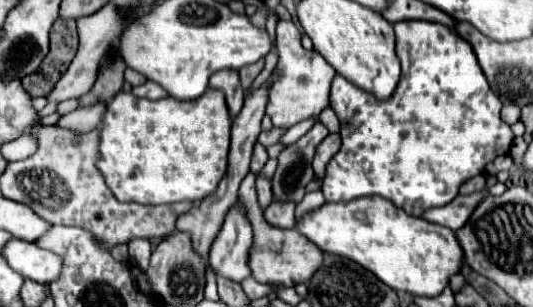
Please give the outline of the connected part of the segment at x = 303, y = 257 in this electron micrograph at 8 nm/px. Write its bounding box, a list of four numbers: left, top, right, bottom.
[239,174,323,286]

